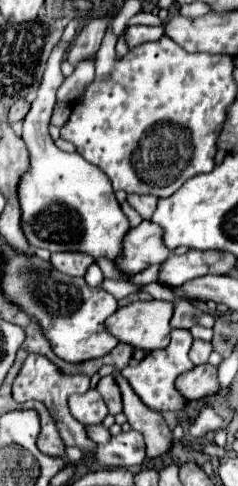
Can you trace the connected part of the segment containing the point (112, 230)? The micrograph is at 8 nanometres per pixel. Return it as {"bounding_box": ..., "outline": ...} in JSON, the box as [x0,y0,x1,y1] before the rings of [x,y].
{"bounding_box":[18,43,130,263],"outline":[[[68,43],[58,45],[52,51],[46,63],[44,79],[38,89],[38,97],[34,99],[32,109],[24,119],[22,139],[30,151],[30,169],[18,185],[22,229],[32,247],[42,247],[52,253],[78,251],[92,255],[94,261],[104,257],[112,263],[118,263],[122,257],[124,235],[130,231],[130,221],[122,213],[114,197],[110,179],[104,175],[104,171],[88,163],[82,155],[60,151],[48,135],[48,123],[56,103],[56,91],[64,83],[60,61],[66,49]]]}

